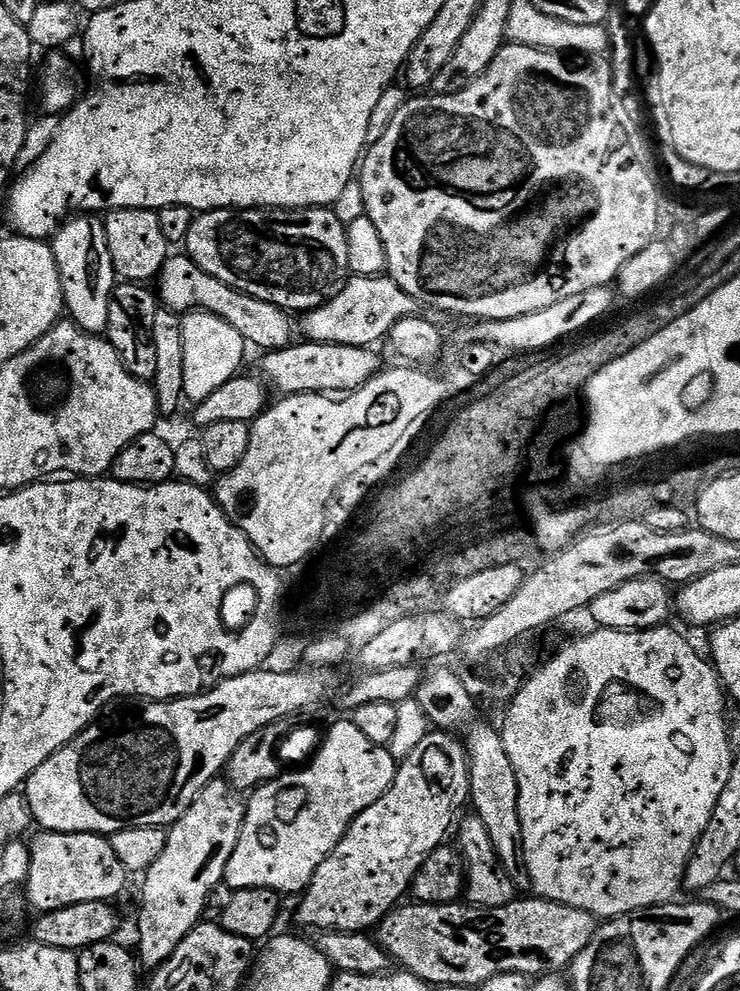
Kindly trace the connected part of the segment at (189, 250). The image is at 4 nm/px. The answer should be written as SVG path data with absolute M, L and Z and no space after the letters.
M331 207L327 208L215 208L213 212L199 213L190 226L190 234L186 241L186 255L191 258L206 274L226 282L226 286L237 288L240 292L250 294L254 298L262 298L262 302L270 302L274 306L287 310L289 313L307 314L312 309L332 300L343 290L350 279L350 246L348 245L347 227L338 220Z

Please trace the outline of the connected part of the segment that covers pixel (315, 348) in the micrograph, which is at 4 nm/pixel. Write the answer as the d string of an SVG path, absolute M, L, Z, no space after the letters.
M293 342L289 348L280 348L277 352L268 352L265 355L263 375L270 381L271 387L275 391L277 388L280 394L290 396L296 396L300 392L347 394L363 388L364 384L374 379L382 368L380 356L372 348L315 342L300 343Z

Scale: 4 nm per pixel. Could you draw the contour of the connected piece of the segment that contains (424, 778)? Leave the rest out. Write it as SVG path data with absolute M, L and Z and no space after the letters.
M439 730L429 731L429 736L424 736L412 749L408 752L405 760L399 761L396 777L390 786L390 790L386 790L386 794L382 794L382 798L378 798L378 802L374 802L374 806L370 806L366 810L362 810L362 814L358 814L358 818L354 818L354 822L348 828L347 834L342 838L342 842L338 842L338 846L334 846L334 850L326 858L326 862L322 862L322 866L318 866L318 870L314 874L312 884L299 897L300 905L296 908L296 920L304 928L316 928L320 932L368 932L375 929L384 917L397 907L403 901L403 896L409 895L412 887L412 879L418 874L418 870L422 866L422 862L426 862L426 858L430 858L430 854L434 854L436 848L441 847L445 843L444 840L448 836L448 831L457 823L456 815L460 812L460 807L467 805L470 800L470 770L468 769L468 752L465 750L463 743L453 733L442 732Z

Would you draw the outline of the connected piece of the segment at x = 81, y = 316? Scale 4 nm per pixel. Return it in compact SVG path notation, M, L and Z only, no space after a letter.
M96 214L73 215L57 228L50 243L62 282L64 306L71 323L89 334L107 333L110 298L117 286L118 277L110 258L103 219Z

